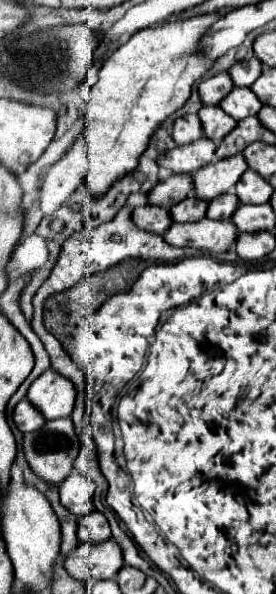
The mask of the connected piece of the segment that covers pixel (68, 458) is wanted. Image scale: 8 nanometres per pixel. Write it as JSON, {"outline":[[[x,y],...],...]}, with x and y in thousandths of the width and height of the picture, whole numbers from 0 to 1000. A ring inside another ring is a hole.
{"outline":[[[254,702],[167,709],[152,715],[152,722],[87,732],[87,766],[94,766],[116,793],[138,803],[152,803],[159,810],[196,813],[196,816],[217,816],[254,800],[254,790],[261,790],[261,783],[290,763],[290,753],[297,753],[297,742],[275,732],[268,712]]]}

